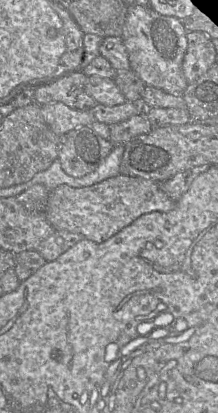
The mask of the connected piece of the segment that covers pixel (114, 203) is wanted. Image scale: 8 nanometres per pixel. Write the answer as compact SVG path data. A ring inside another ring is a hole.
M119 174L91 186L78 188L66 184L57 186L49 193L45 215L47 221L55 230L66 230L73 233L79 233L82 234L84 238L99 243L106 241L115 235L141 215L153 211L168 212L175 206L176 202L163 192L160 188L160 183L139 177Z

